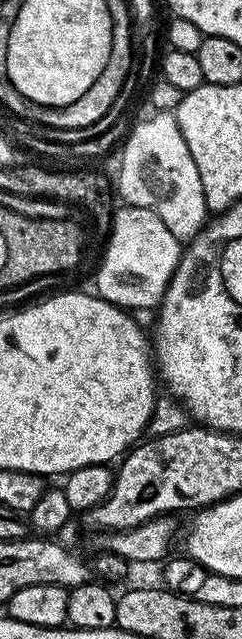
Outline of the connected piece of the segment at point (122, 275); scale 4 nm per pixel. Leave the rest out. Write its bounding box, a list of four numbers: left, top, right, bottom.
[94,204,181,311]

